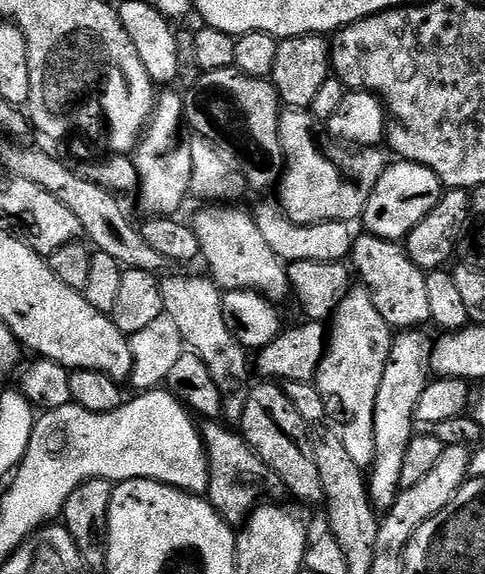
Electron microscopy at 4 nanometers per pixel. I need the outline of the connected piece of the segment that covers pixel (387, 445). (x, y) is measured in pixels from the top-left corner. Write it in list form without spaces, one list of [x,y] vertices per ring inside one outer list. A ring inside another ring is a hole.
[[[409,328],[395,336],[386,376],[387,395],[380,397],[379,407],[375,409],[372,453],[376,461],[374,473],[370,475],[370,495],[373,502],[380,507],[394,503],[401,490],[400,481],[406,473],[408,447],[414,438],[414,413],[416,411],[417,414],[432,377],[435,342],[422,331],[424,330]]]

